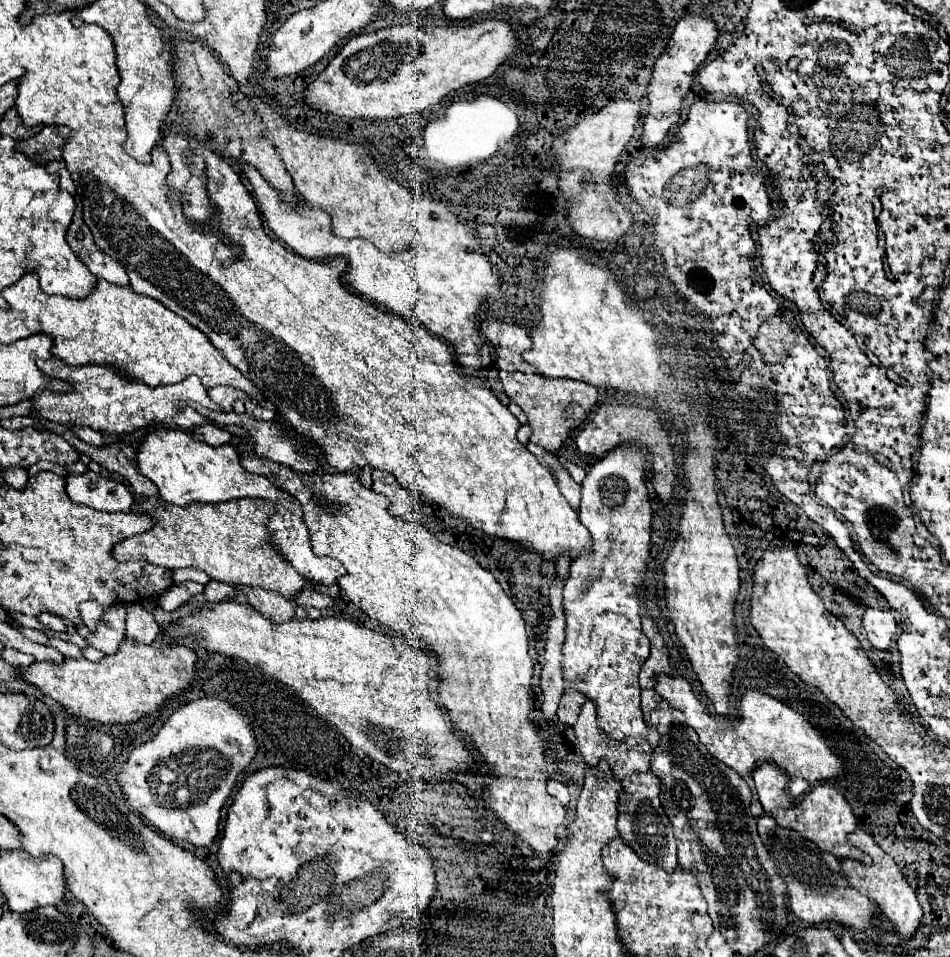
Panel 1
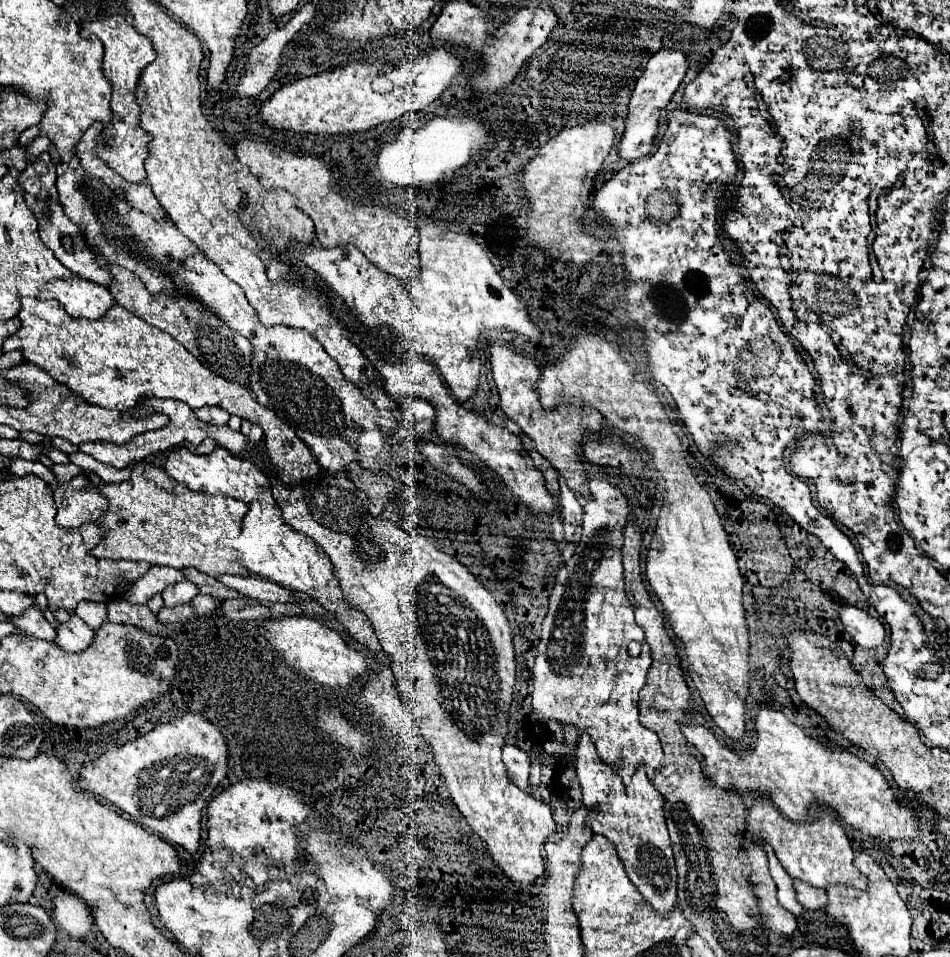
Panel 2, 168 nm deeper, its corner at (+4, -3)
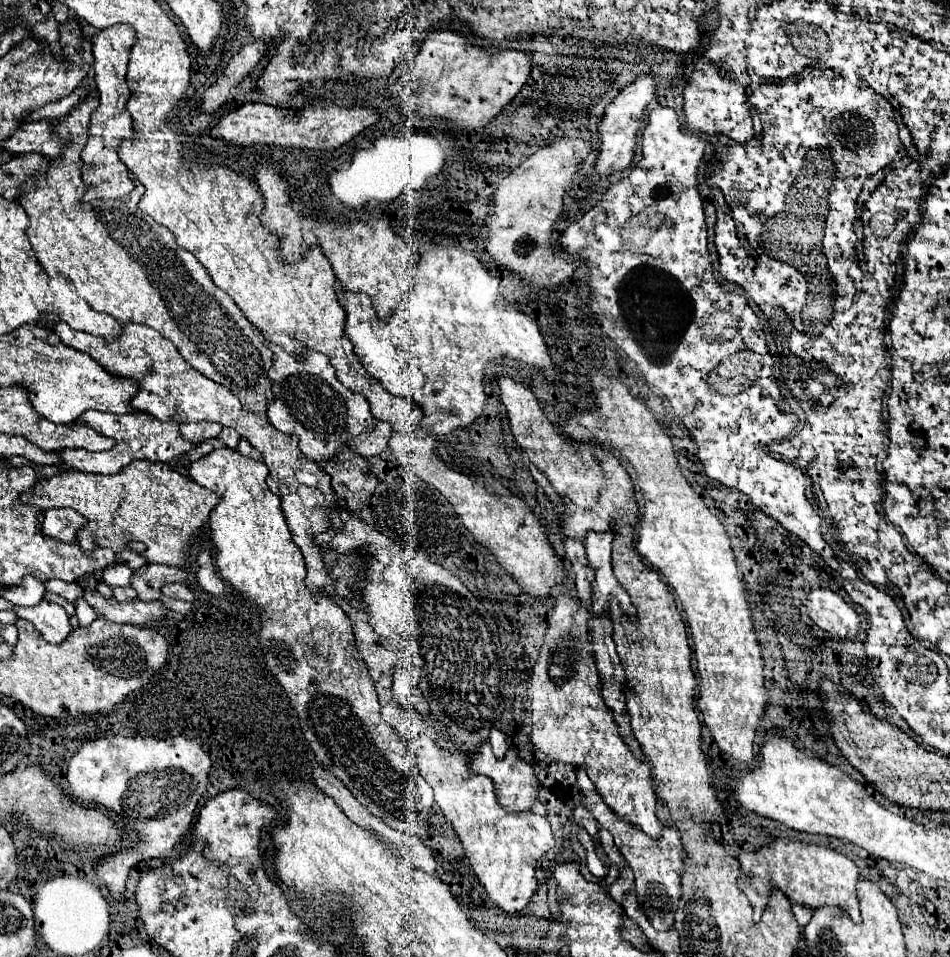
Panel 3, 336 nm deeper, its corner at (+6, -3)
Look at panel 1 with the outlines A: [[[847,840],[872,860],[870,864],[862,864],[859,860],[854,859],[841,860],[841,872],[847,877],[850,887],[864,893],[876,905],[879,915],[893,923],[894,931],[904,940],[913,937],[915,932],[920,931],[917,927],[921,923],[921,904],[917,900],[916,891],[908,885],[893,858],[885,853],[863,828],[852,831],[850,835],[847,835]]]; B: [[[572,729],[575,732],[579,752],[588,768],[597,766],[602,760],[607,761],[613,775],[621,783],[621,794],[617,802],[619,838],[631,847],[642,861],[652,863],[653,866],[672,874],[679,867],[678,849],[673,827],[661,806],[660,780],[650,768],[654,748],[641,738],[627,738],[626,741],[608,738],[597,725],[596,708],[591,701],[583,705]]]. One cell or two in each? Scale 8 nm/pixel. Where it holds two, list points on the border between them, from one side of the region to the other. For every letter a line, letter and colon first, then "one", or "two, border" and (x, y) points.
A: one
B: one

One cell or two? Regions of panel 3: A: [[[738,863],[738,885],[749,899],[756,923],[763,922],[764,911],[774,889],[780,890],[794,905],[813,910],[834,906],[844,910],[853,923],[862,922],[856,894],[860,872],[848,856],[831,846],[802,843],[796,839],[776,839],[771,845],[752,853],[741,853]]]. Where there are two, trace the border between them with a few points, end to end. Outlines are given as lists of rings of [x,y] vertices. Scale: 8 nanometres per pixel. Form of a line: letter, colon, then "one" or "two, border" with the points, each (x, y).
A: one

